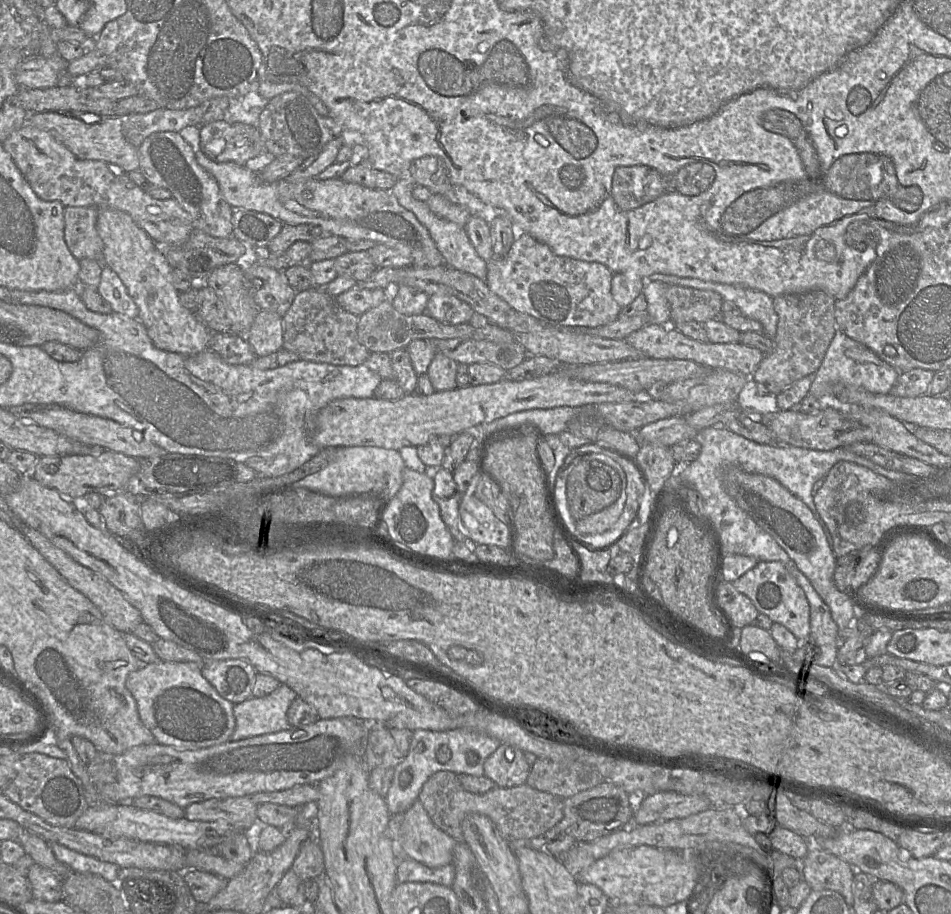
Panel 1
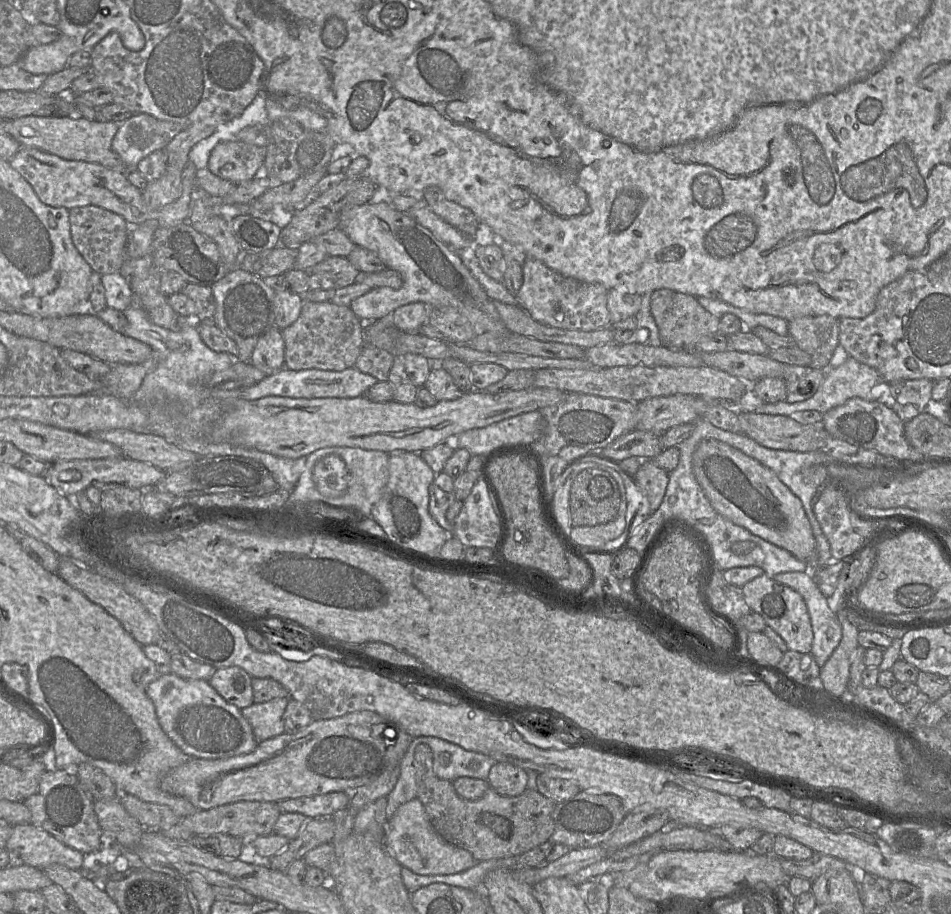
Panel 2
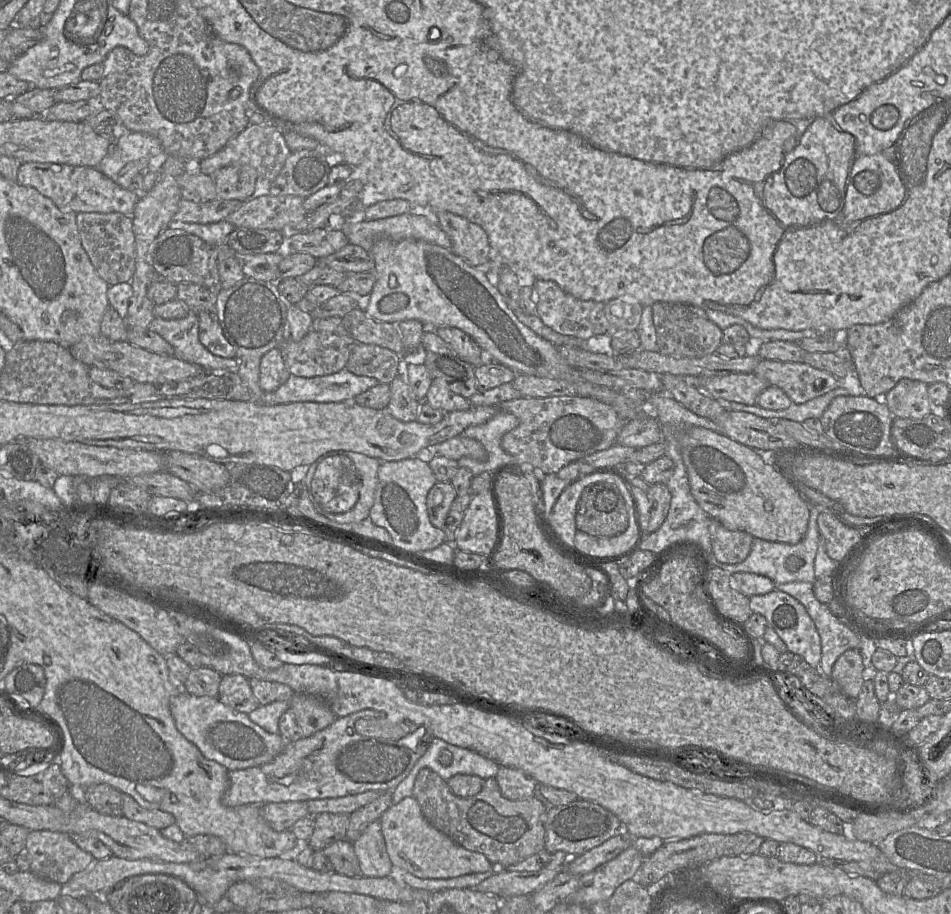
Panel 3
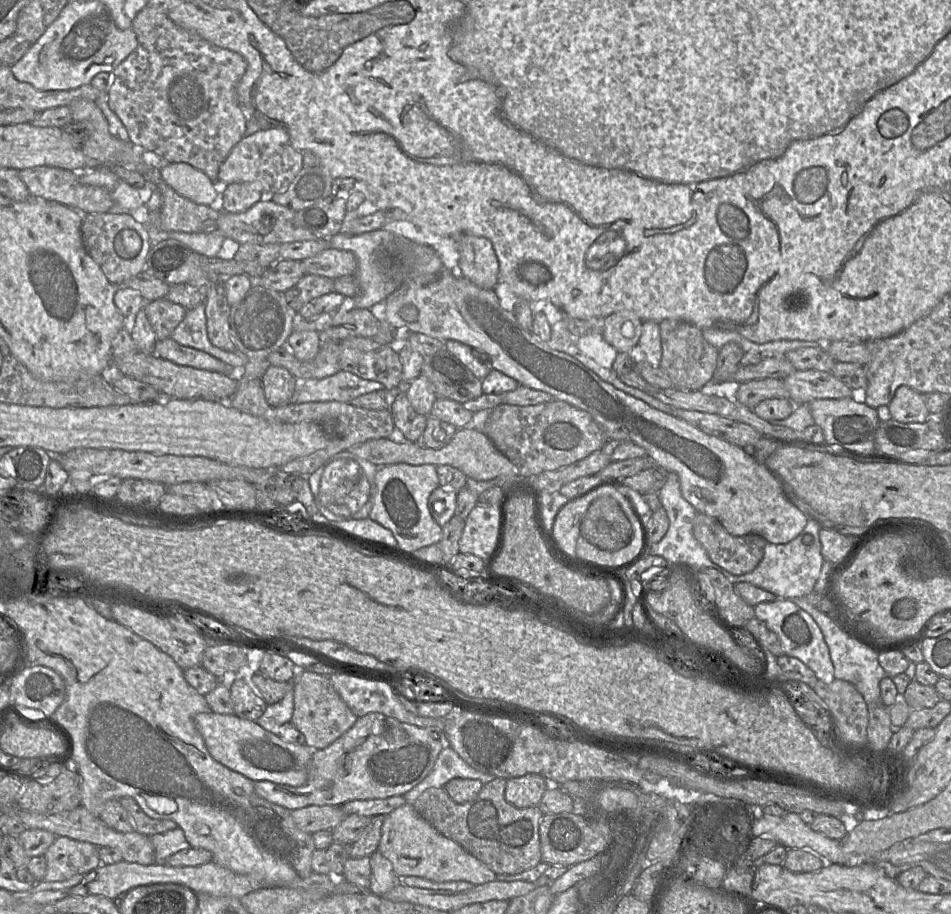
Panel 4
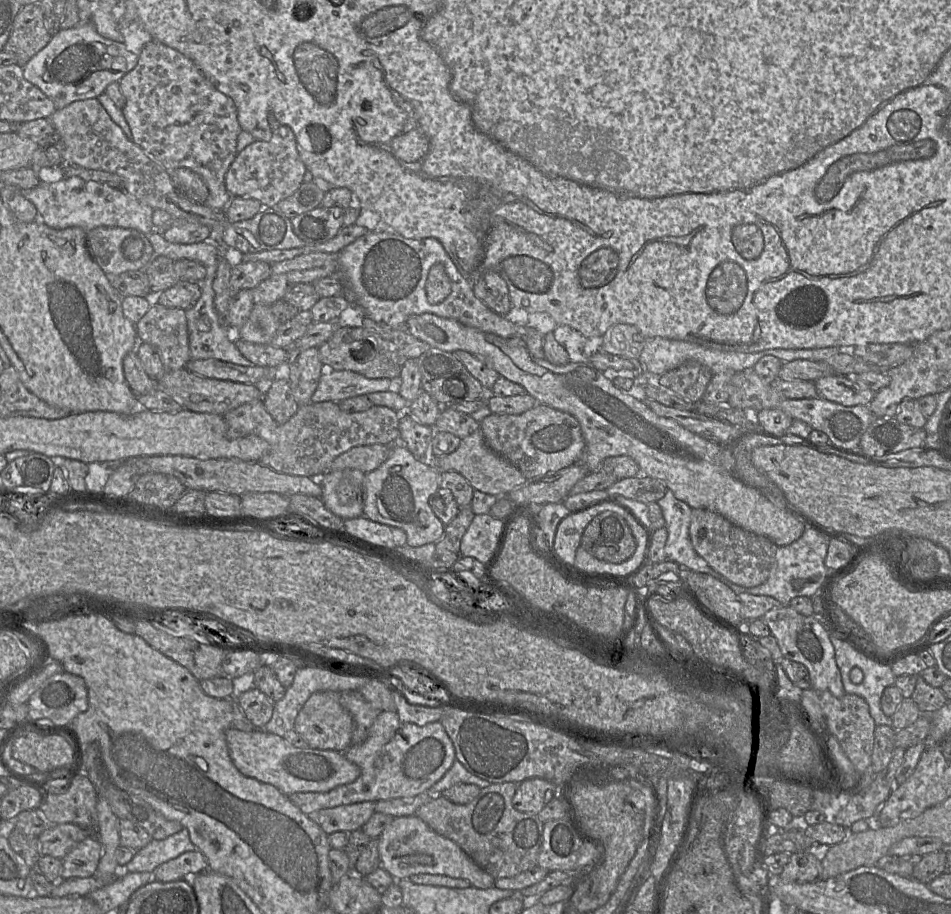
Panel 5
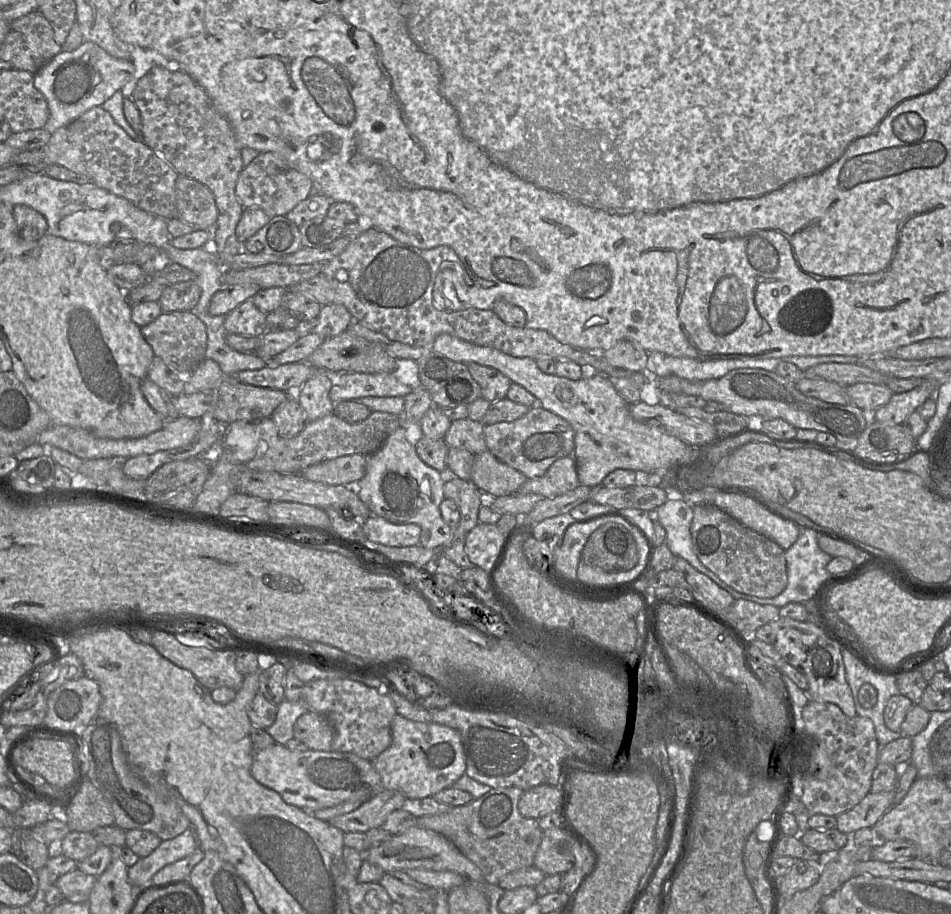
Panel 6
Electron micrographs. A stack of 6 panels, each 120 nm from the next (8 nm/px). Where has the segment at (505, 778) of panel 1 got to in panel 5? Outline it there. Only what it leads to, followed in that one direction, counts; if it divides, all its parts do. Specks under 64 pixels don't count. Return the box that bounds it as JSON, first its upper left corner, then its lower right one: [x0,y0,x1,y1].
[512,778,562,814]

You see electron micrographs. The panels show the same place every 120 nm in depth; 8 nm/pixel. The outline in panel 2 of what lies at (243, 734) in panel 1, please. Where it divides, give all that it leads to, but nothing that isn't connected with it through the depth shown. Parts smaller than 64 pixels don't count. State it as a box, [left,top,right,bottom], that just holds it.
[241,698,290,742]

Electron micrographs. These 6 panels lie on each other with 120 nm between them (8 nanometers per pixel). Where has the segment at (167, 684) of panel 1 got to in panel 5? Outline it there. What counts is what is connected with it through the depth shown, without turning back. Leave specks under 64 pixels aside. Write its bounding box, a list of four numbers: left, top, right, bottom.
[225,726,361,796]

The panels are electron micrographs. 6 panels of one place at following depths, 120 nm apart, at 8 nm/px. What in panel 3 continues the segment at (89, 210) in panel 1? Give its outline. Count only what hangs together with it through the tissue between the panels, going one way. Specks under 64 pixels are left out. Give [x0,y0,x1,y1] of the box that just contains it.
[76,212,135,285]

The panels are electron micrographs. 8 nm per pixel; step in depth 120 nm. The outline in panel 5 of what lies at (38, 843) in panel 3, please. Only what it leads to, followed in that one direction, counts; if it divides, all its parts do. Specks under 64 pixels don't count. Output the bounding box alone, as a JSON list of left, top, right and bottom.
[61,836,102,879]

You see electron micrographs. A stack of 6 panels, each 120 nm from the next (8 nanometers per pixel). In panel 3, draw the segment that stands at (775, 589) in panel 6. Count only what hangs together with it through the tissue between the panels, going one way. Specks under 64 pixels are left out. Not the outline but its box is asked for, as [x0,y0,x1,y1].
[709,519,754,564]

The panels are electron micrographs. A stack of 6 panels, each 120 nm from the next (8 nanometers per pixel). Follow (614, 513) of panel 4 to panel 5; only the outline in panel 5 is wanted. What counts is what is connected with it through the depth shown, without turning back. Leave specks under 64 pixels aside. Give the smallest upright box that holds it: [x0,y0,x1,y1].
[580,511,636,564]

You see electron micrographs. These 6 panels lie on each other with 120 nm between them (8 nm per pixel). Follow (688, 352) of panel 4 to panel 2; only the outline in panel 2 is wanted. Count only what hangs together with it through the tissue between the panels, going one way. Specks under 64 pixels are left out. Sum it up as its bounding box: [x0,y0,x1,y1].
[651,288,720,350]

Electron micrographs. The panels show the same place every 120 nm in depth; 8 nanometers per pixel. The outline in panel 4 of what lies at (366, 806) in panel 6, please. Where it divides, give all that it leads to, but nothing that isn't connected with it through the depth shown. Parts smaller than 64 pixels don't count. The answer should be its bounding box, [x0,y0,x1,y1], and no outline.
[291,805,346,834]

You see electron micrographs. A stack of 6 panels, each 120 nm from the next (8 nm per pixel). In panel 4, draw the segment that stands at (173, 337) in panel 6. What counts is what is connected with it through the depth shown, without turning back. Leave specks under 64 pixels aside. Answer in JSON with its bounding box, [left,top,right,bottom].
[144,298,187,340]

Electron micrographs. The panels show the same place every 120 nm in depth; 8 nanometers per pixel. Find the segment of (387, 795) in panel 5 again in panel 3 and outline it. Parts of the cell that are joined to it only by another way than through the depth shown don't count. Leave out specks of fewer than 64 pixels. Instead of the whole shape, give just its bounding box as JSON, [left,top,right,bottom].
[222,710,434,807]

